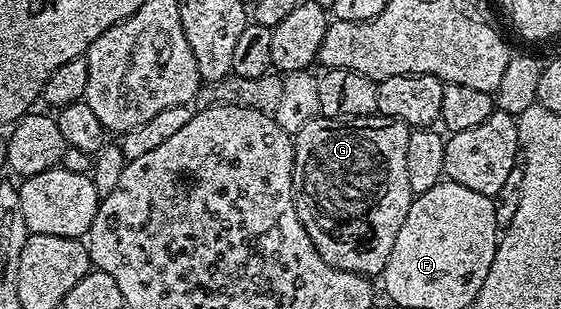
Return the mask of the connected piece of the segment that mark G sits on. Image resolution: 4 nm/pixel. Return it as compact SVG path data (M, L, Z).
M320 115L309 119L309 123L294 134L295 170L291 190L297 219L301 219L301 227L305 227L309 239L313 239L317 255L332 269L375 279L382 274L385 263L389 263L389 251L393 251L397 231L401 231L401 223L405 223L413 200L405 160L411 131L412 126L405 122L382 115L361 117L350 123Z

